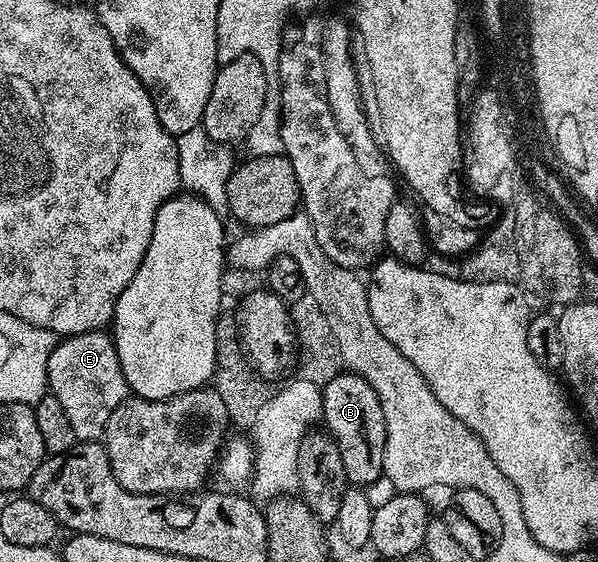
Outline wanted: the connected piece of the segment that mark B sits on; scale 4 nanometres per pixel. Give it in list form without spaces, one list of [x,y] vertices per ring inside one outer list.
[[[340,373],[333,380],[321,387],[322,411],[324,430],[335,441],[339,449],[339,457],[343,457],[343,469],[347,473],[350,484],[358,488],[368,488],[368,483],[373,483],[384,476],[383,449],[387,445],[387,425],[383,421],[383,405],[379,405],[379,397],[375,389],[361,375]]]

